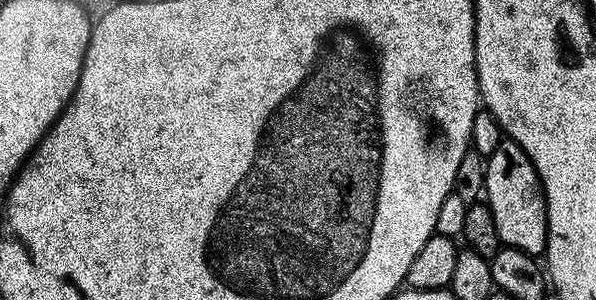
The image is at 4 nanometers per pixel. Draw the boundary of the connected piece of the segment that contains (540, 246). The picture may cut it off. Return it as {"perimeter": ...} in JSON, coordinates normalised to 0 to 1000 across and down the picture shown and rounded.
{"perimeter":[[[844,467],[826,517],[814,527],[817,617],[814,673],[824,690],[844,820],[859,820],[874,840],[904,853],[918,827],[918,660],[898,553],[864,473]]]}

